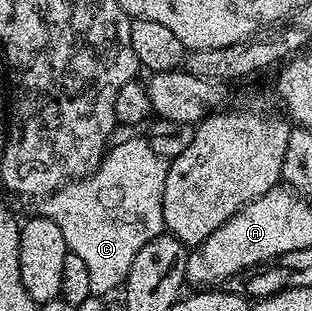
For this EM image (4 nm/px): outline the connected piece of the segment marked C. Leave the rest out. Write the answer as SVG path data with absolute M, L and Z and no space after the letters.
M147 138L124 139L117 147L112 145L107 148L95 171L65 183L51 195L45 195L39 200L39 214L54 221L54 225L62 229L69 252L75 258L77 255L81 265L88 270L88 287L94 294L106 295L114 287L123 288L130 267L134 265L134 257L138 257L138 249L159 238L165 230L164 190L167 172L168 163L158 153L154 153Z

